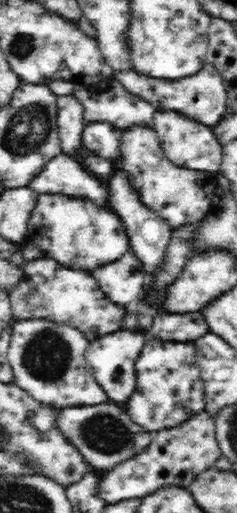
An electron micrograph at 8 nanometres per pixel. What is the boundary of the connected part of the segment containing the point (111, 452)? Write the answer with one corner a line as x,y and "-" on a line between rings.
103,401
95,405
66,407
59,410
58,426
79,447
92,470
112,470
120,463
143,453
153,441
153,431
137,423
122,403

